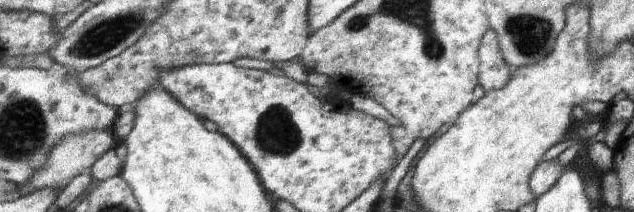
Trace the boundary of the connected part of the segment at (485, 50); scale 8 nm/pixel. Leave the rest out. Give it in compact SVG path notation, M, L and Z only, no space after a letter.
M488 28L481 39L478 55L478 81L484 91L487 92L504 87L514 69L510 68L504 61L497 35L492 28Z

